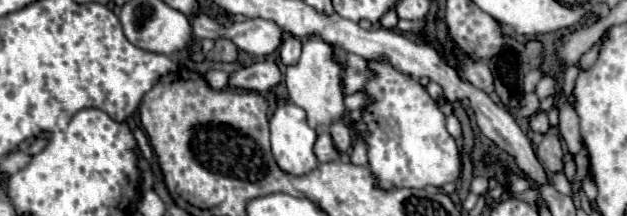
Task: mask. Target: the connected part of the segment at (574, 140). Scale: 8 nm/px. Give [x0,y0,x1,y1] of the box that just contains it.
[557,92,583,156]

